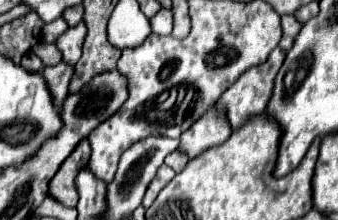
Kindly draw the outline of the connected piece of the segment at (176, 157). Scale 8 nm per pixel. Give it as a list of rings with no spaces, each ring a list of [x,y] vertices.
[[[175,150],[165,158],[164,163],[179,172],[179,170],[183,170],[188,161],[189,158],[184,152]]]

